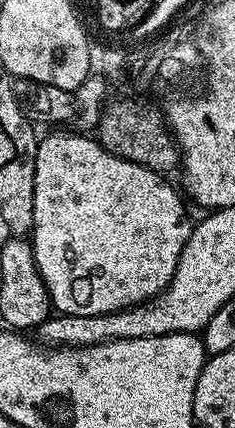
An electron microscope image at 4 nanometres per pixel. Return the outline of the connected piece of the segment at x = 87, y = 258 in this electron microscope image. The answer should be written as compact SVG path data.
M50 131L50 134L45 138L44 136L39 140L38 150L36 151L36 159L34 160L34 228L32 230L32 244L34 247L34 258L36 259L36 267L40 271L40 275L44 279L46 284L46 290L50 296L51 306L59 314L62 315L104 315L105 313L115 313L121 309L131 309L134 305L145 305L147 301L152 300L154 297L157 297L159 293L168 287L168 283L172 279L172 275L176 271L178 266L178 260L180 255L184 251L184 243L188 238L190 238L190 230L192 228L192 220L186 214L186 205L187 202L184 200L183 194L179 192L177 188L173 189L169 185L167 178L163 174L152 171L148 167L144 167L140 163L132 163L128 159L120 159L120 155L112 155L109 151L104 148L93 136L87 135L82 131L73 131L74 133L60 133L64 131Z

